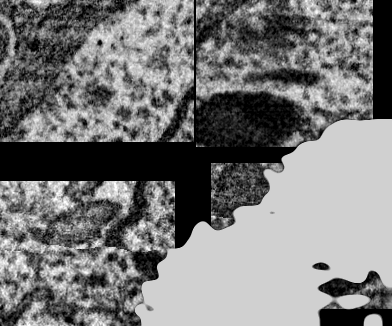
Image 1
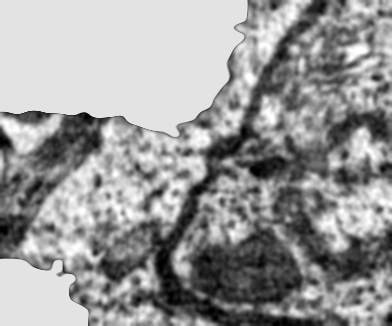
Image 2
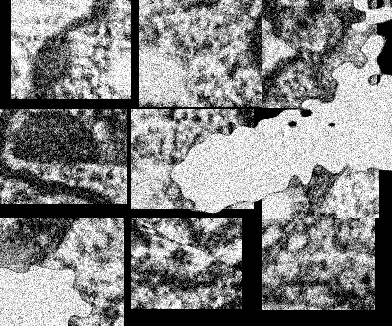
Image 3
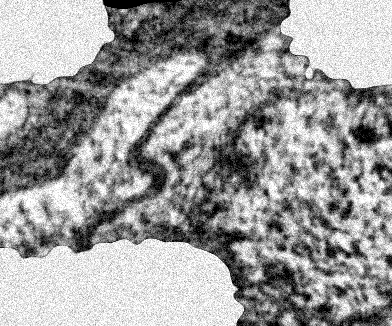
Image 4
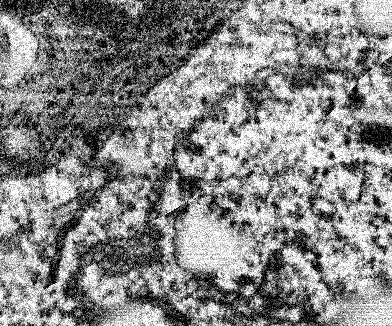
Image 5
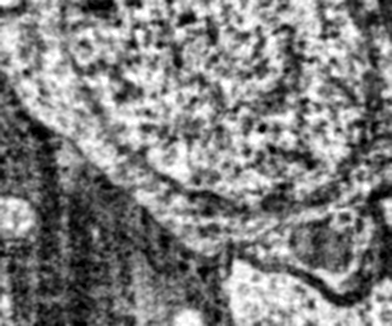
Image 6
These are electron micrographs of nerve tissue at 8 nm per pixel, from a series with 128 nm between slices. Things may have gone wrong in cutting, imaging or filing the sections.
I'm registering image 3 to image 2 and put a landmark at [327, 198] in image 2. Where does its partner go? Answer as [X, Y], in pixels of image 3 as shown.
[141, 165]

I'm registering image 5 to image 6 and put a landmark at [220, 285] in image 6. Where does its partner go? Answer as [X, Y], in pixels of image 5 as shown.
[47, 180]

